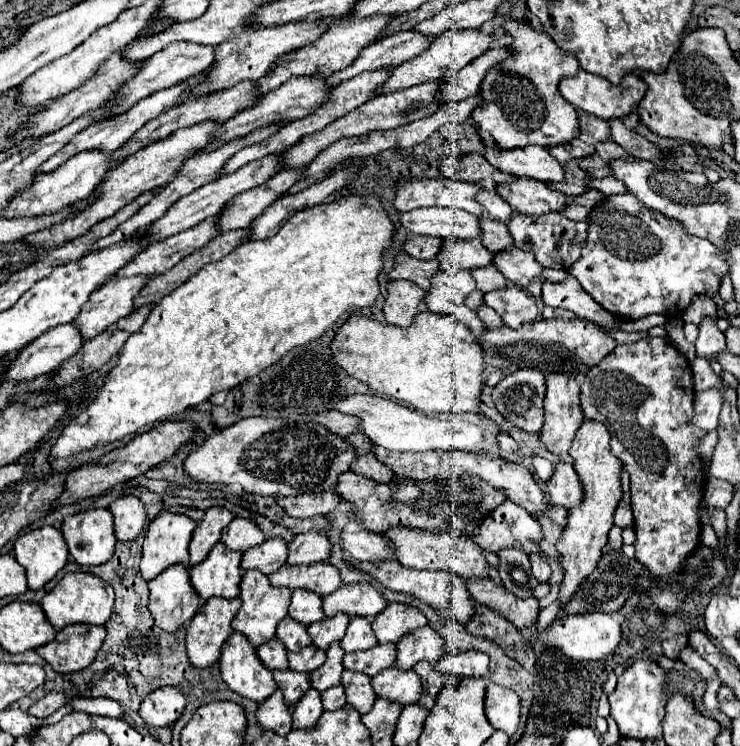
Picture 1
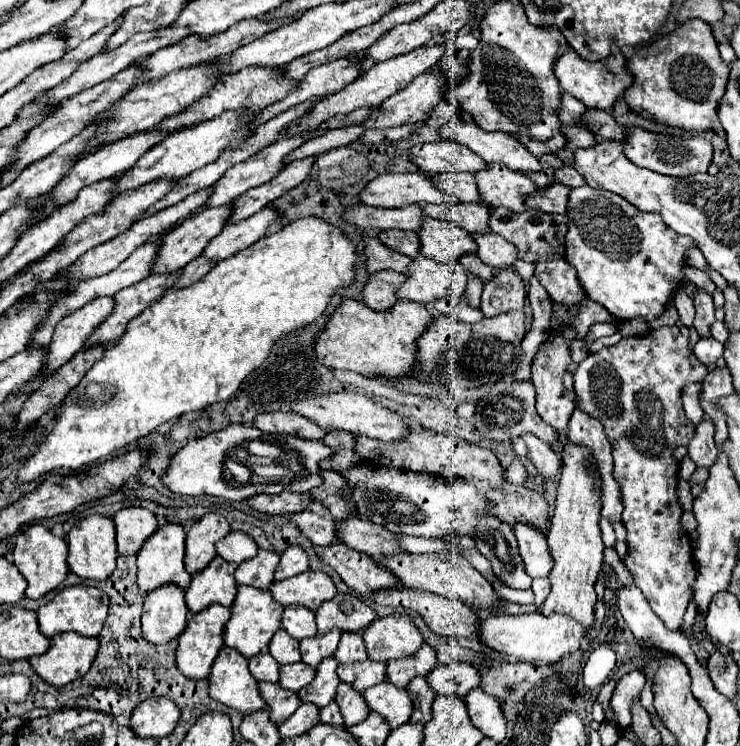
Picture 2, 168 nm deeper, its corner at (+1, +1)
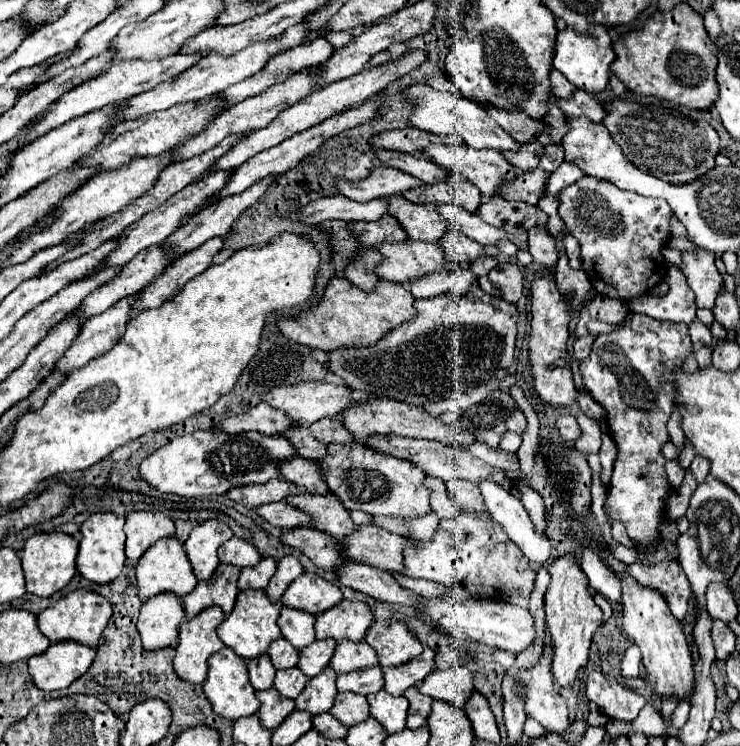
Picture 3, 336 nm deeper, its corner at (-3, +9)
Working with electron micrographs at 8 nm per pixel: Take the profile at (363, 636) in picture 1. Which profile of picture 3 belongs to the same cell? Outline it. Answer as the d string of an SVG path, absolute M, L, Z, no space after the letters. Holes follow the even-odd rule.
M341 641L331 657L331 667L337 673L347 673L355 669L365 669L377 665L377 653L365 641Z

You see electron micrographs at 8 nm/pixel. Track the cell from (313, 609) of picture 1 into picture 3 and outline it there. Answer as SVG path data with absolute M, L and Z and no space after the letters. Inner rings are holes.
M283 607L279 627L281 635L297 649L315 641L315 617L311 617L311 613L299 613L299 609Z

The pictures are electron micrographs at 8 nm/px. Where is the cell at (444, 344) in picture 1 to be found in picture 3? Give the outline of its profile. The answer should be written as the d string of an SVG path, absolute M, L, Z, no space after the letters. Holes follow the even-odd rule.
M333 277L325 289L325 297L317 307L301 313L295 319L279 319L277 325L287 339L299 341L301 345L313 349L321 349L327 353L341 347L361 349L375 345L397 325L415 319L413 301L415 297L401 283L391 283L381 279L373 293L365 293L357 289L351 281L343 277Z

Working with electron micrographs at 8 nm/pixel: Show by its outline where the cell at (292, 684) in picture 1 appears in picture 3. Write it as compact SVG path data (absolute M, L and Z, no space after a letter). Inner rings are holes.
M273 687L265 689L263 693L257 693L257 697L261 701L261 707L257 713L259 713L263 727L267 729L275 729L295 709L295 703L289 697L283 697Z

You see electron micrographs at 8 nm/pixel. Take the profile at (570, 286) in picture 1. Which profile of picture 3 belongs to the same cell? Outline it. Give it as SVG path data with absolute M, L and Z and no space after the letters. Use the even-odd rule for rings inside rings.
M541 227L529 231L529 253L533 255L535 263L543 269L555 269L559 261L559 251L555 245L555 237Z

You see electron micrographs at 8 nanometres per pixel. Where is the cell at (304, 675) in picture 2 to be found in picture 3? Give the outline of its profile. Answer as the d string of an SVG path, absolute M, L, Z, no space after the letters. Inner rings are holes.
M297 667L279 669L273 683L273 687L289 699L295 699L305 689L305 685L307 685L307 677L303 677L303 673L299 673Z

